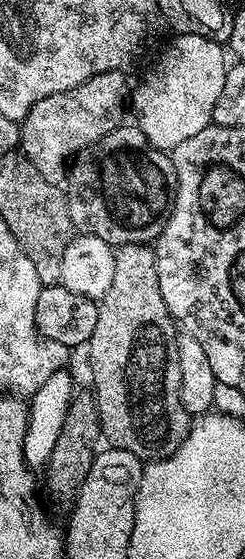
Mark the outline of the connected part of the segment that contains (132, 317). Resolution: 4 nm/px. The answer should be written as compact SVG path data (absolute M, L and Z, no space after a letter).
M124 244L115 249L114 259L116 269L112 272L112 288L108 288L98 302L96 328L88 343L90 378L94 381L92 393L100 412L102 437L112 450L132 452L132 456L143 460L166 458L190 435L192 425L192 415L180 400L180 334L164 304L164 296L160 296L153 245Z

